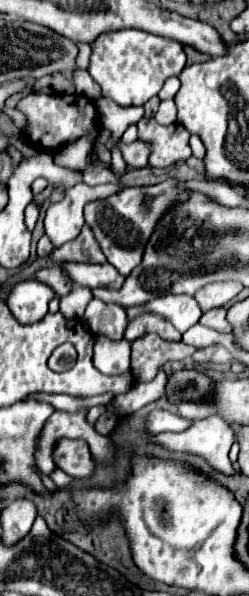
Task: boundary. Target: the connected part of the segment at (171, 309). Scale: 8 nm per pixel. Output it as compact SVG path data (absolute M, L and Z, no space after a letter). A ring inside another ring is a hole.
M160 296L142 306L128 308L126 314L128 314L128 320L138 318L140 314L156 314L156 316L172 322L174 328L180 334L184 334L190 326L194 326L200 320L202 310L192 296Z

